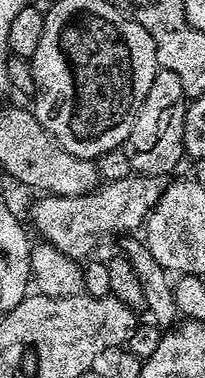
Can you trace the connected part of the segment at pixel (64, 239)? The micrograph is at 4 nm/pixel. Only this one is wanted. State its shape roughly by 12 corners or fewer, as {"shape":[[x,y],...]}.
{"shape":[[131,175],[78,197],[38,196],[46,245],[85,259],[108,233],[145,224],[161,177]]}

